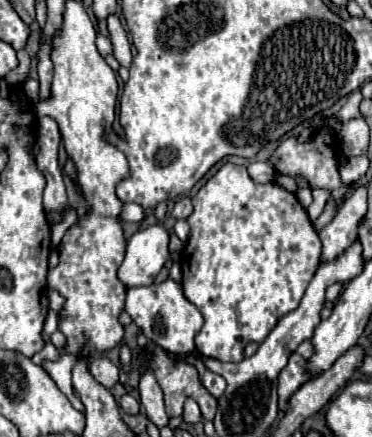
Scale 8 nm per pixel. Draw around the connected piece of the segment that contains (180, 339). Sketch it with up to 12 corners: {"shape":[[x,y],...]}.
{"shape":[[181,283],[127,289],[125,311],[167,353],[195,351],[203,315]]}

